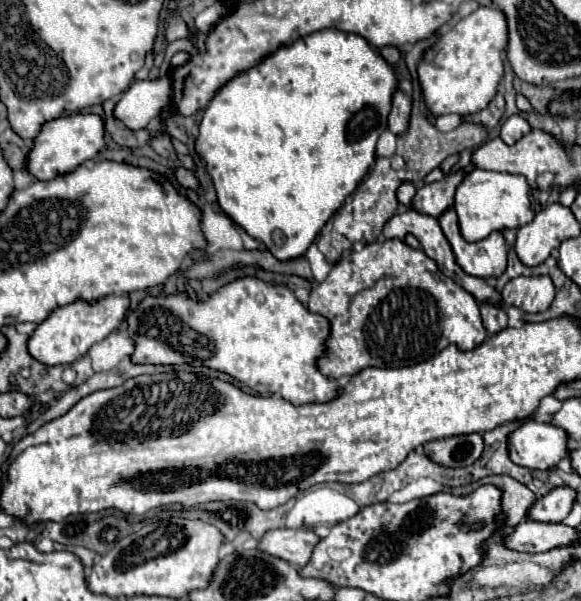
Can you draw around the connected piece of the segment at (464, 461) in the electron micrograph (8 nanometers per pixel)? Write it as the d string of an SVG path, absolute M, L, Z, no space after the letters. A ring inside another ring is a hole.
M480 433L472 435L454 435L446 439L428 441L424 445L424 453L438 465L444 467L466 467L472 465L484 449L484 441Z

